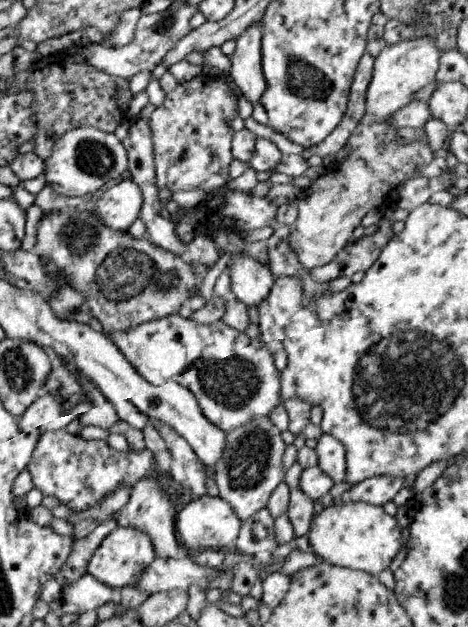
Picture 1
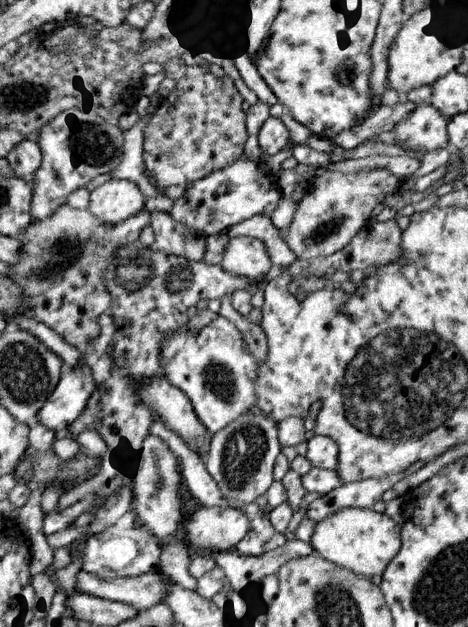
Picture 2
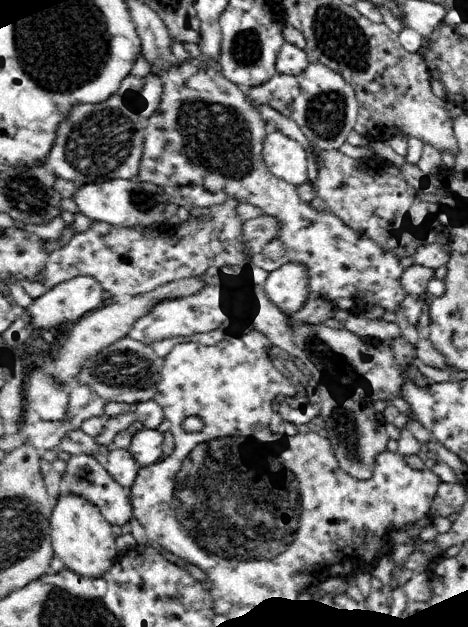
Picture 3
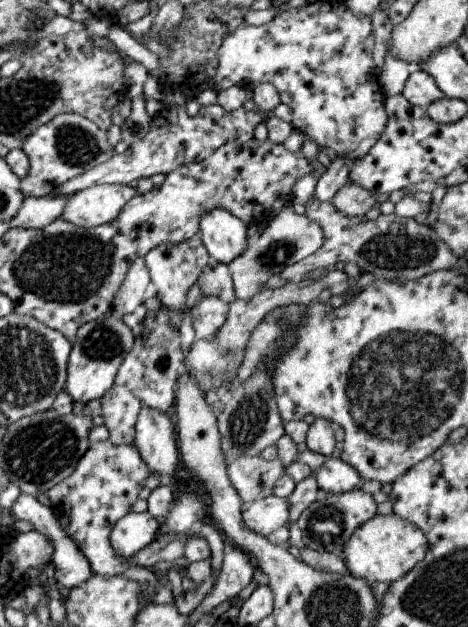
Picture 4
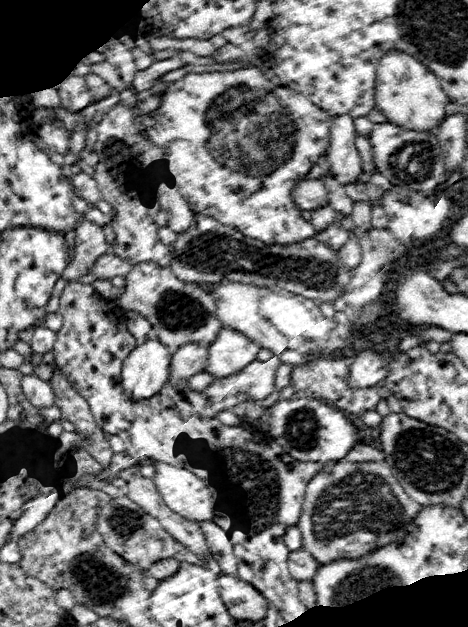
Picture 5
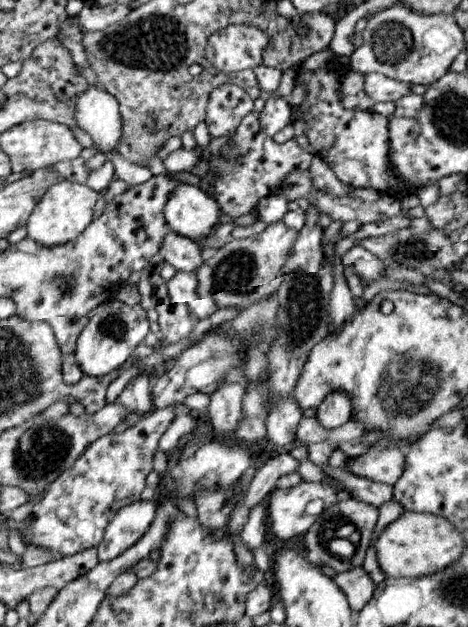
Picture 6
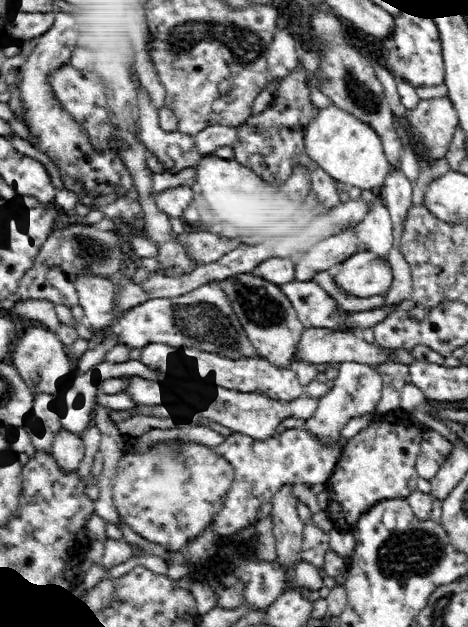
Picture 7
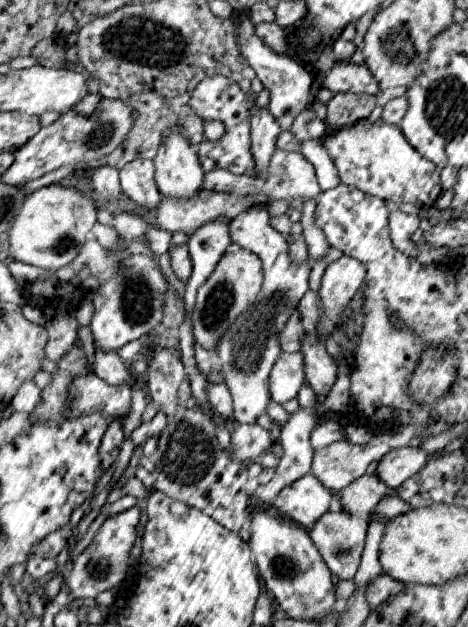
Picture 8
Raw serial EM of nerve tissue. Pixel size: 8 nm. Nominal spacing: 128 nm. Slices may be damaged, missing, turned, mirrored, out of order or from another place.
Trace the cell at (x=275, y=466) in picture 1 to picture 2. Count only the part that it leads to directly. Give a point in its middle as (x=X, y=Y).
(x=242, y=458)

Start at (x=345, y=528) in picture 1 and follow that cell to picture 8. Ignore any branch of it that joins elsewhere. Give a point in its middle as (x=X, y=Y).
(x=431, y=545)

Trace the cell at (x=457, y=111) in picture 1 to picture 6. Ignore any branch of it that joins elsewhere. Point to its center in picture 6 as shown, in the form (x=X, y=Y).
(x=381, y=88)

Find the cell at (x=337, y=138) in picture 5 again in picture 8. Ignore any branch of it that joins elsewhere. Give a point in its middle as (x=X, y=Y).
(x=394, y=468)

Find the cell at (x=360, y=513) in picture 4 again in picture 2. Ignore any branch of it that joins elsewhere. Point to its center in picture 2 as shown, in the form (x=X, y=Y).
(x=358, y=495)

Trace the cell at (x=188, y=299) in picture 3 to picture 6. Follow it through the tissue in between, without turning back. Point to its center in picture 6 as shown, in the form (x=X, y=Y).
(x=183, y=289)

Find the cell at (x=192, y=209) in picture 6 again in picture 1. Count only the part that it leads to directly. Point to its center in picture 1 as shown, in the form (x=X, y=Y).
(x=251, y=282)

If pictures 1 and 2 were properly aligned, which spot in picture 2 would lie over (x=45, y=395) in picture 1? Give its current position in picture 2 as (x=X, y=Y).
(x=49, y=398)

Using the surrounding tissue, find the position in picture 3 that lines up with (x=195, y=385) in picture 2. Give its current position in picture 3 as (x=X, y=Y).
(x=151, y=305)

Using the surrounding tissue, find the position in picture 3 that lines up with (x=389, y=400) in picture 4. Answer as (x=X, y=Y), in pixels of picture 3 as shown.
(x=217, y=493)

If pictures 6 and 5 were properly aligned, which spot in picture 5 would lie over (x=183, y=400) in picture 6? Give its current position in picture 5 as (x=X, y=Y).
(x=351, y=342)

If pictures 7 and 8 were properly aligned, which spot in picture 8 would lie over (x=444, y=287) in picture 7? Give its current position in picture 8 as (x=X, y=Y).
(x=186, y=107)

